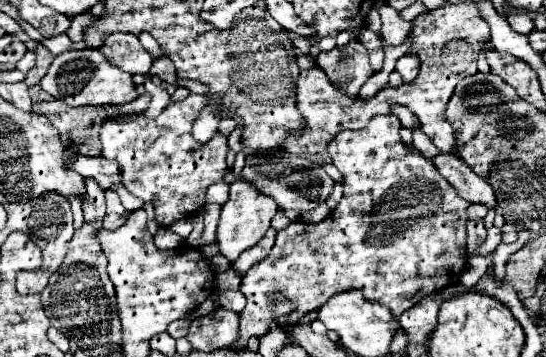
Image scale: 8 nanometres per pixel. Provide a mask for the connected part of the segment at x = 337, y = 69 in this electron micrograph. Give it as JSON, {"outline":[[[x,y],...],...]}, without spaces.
{"outline":[[[353,40],[343,48],[321,52],[317,56],[317,66],[327,74],[331,84],[349,98],[357,98],[361,86],[373,76],[367,50],[359,40]]]}

